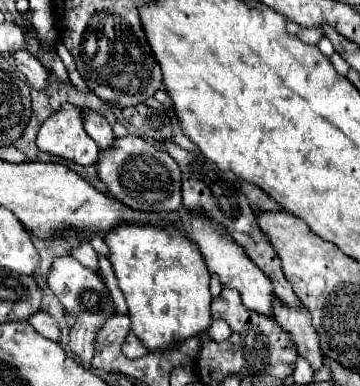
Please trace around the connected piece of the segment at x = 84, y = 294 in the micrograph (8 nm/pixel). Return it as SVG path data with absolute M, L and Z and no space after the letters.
M68 255L54 259L54 263L48 271L46 283L52 289L52 293L60 299L60 303L70 313L76 315L76 325L70 331L70 349L84 365L90 365L92 353L94 353L96 329L100 329L100 323L104 323L116 311L114 301L110 297L110 291L106 289L106 285L102 283L102 279L94 271L90 271L80 261L76 261L74 257L68 257Z

